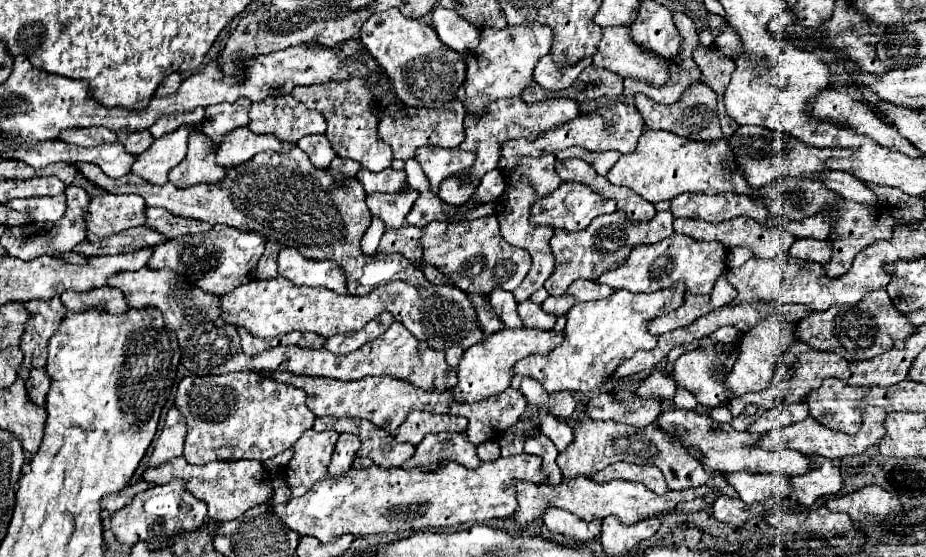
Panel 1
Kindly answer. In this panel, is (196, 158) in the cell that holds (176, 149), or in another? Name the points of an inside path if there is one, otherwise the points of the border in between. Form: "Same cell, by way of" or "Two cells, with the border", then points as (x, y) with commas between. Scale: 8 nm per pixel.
Two cells, with the border (168, 182), (168, 172), (180, 164), (186, 157), (188, 138), (193, 129)

